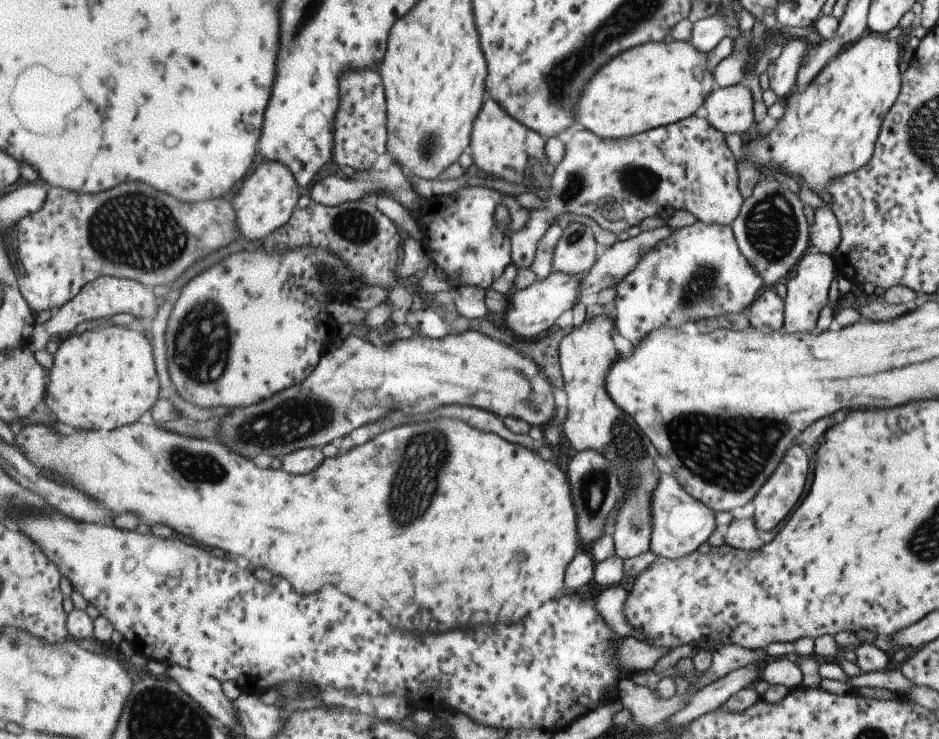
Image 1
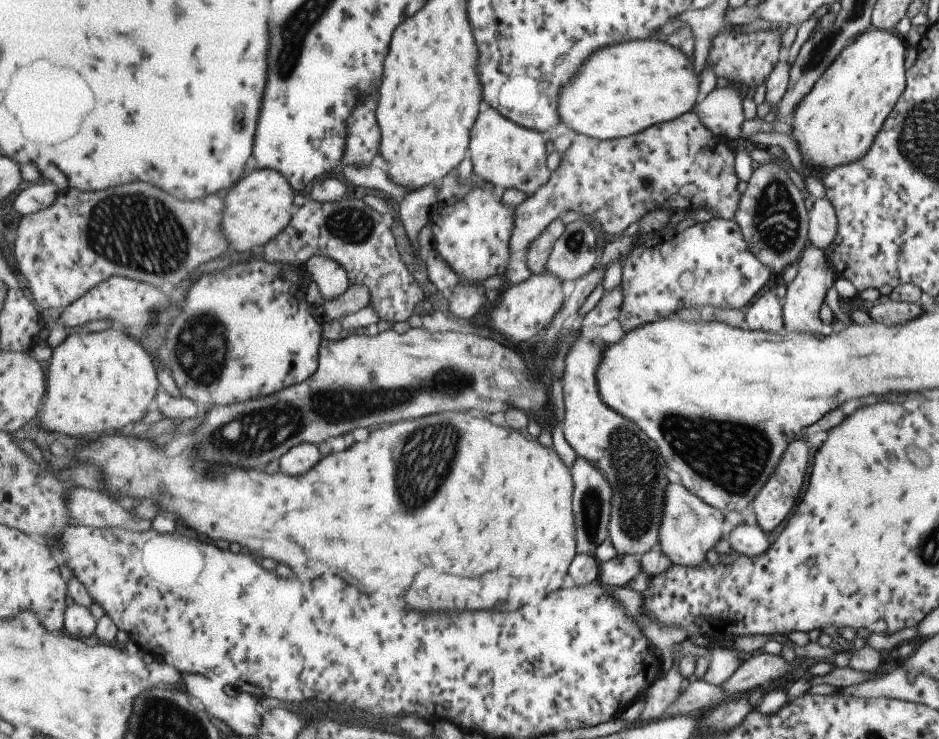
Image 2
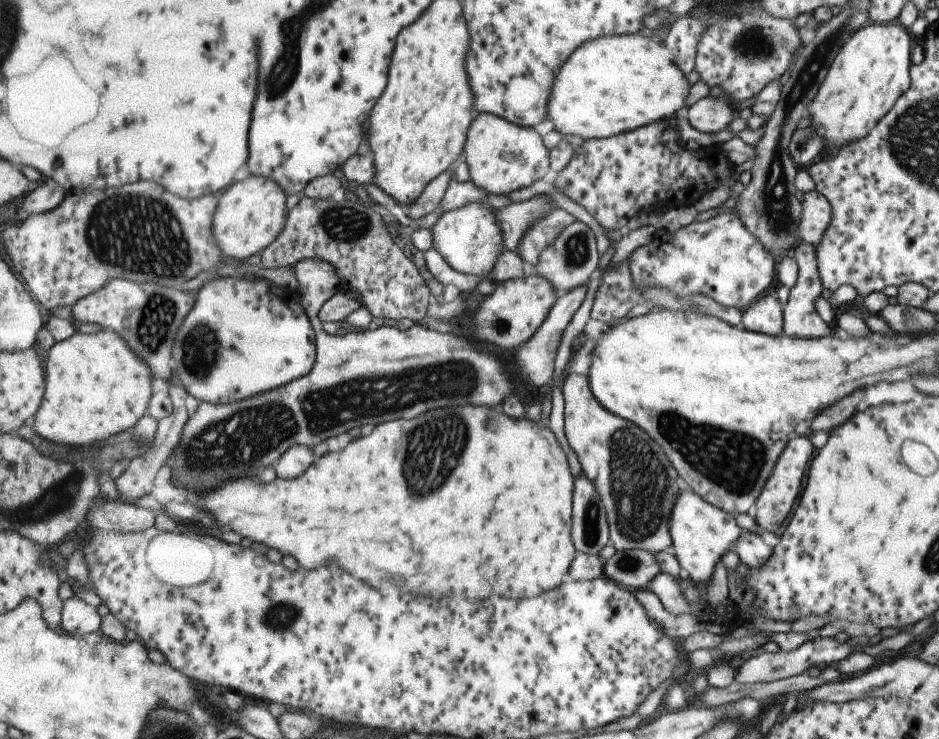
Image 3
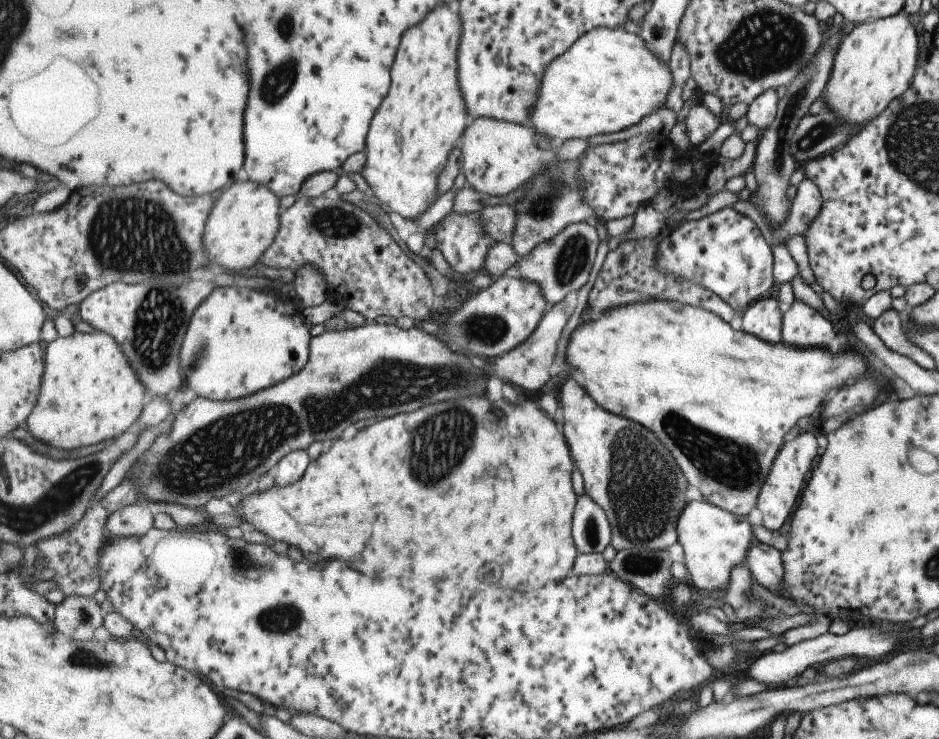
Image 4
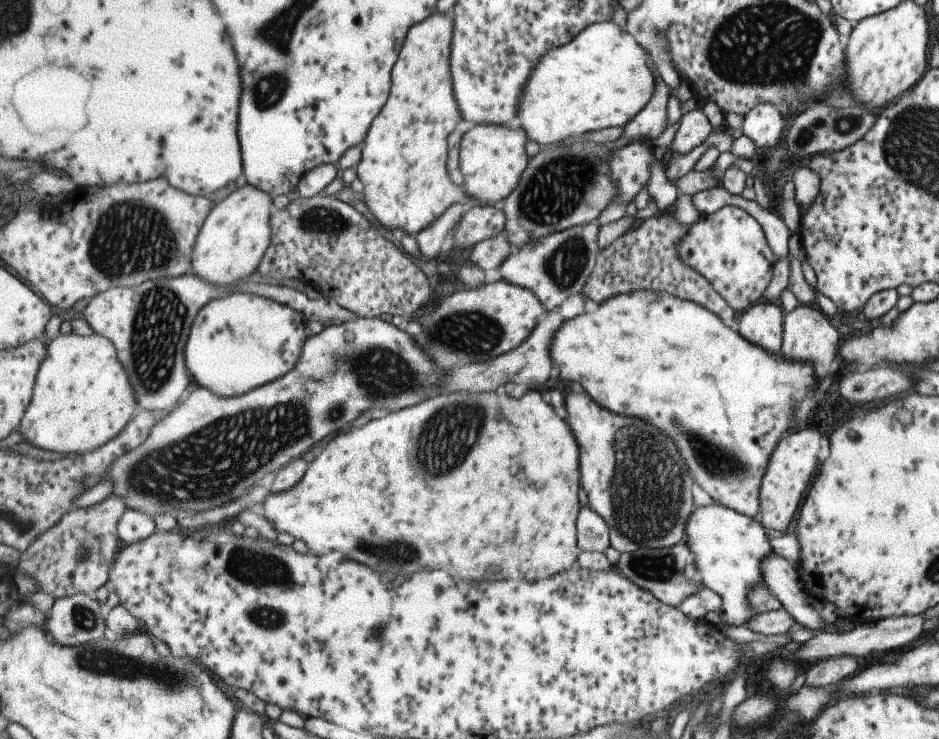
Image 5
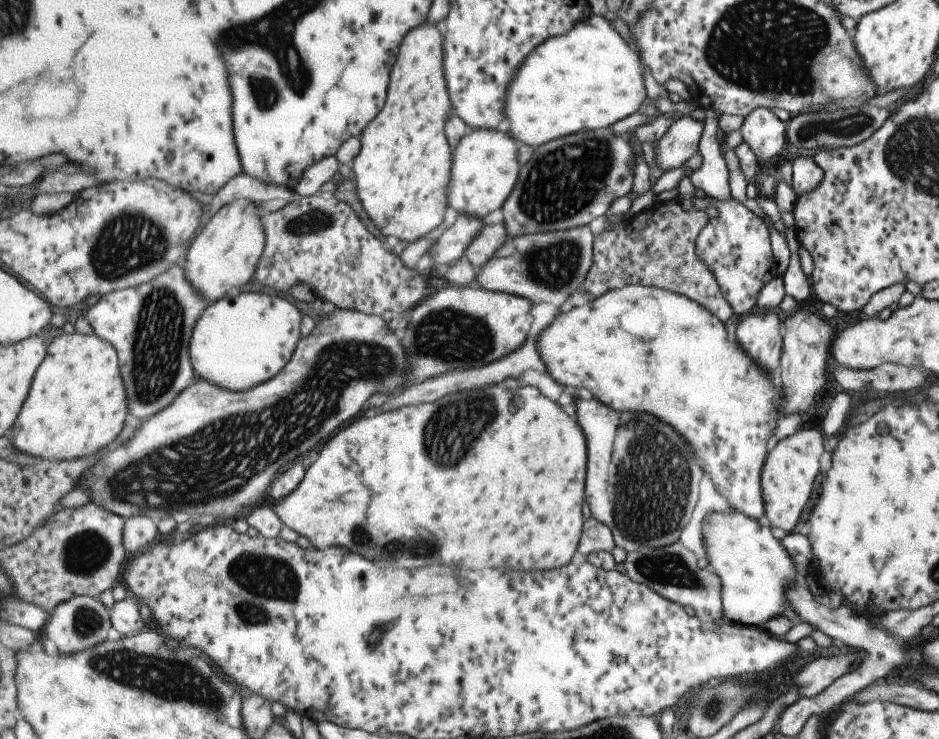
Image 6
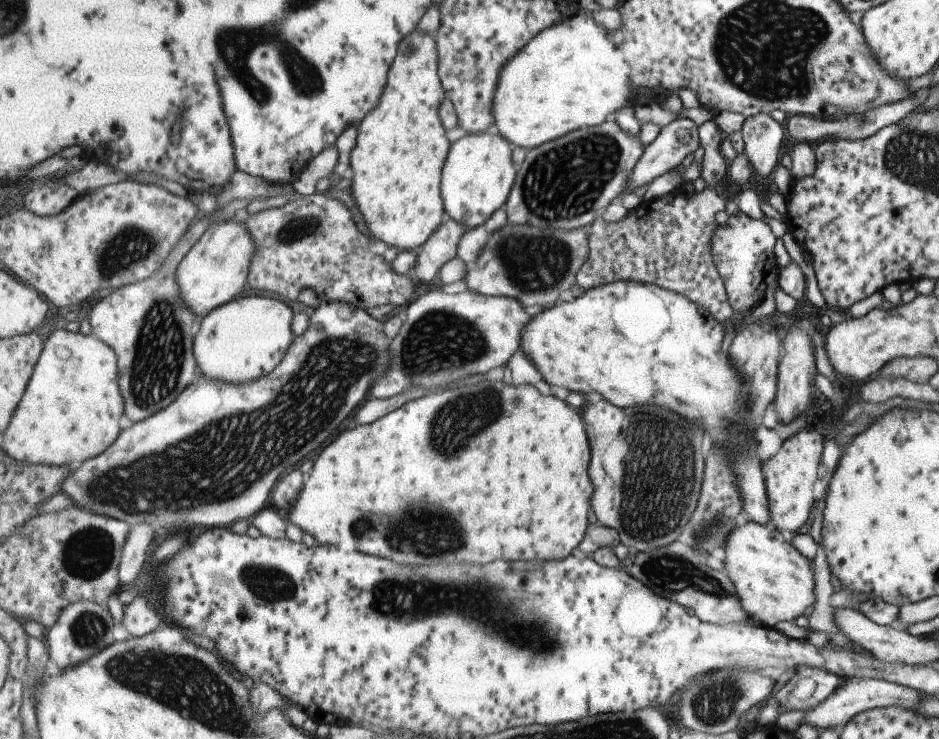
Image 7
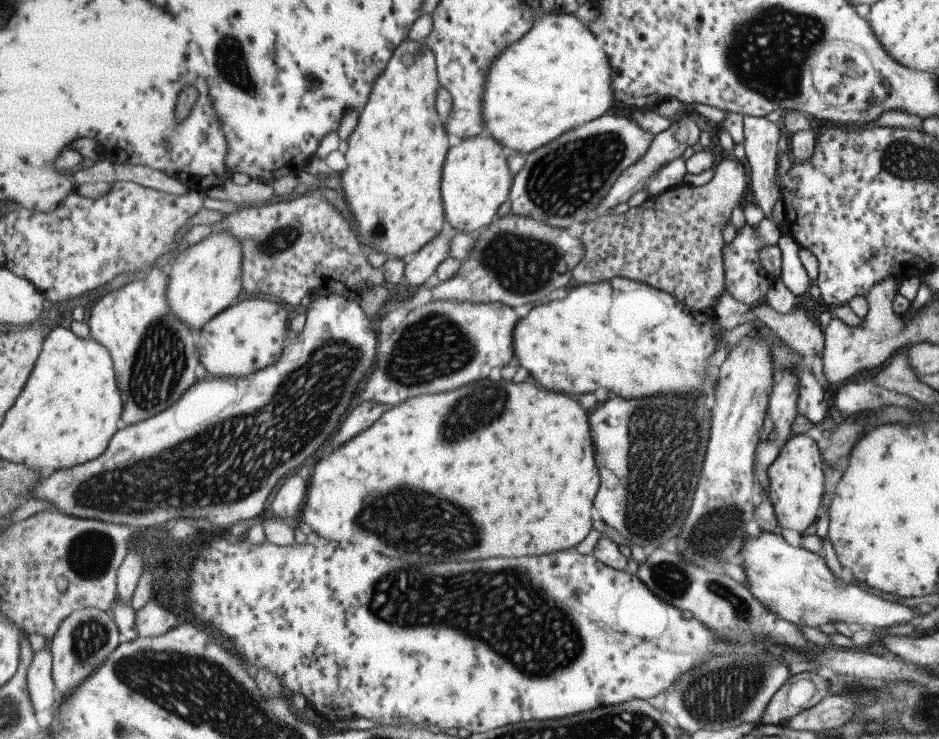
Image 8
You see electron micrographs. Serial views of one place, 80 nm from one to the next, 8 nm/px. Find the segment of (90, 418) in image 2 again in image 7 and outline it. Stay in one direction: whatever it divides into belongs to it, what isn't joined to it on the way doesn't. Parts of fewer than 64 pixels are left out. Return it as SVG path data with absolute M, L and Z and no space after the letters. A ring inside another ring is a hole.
M71 327L69 330L61 329L57 330L57 332L53 331L49 335L46 351L42 352L42 358L43 360L39 360L39 366L35 367L34 375L31 377L29 388L27 388L27 396L23 398L23 404L19 406L19 412L15 412L15 420L11 420L11 426L3 434L2 449L11 458L21 460L21 462L28 462L31 465L69 465L76 467L105 452L123 432L119 422L121 422L123 414L126 414L126 400L120 386L119 371L117 370L117 354L115 354L115 350L113 350L111 345L97 338L94 334L85 335L83 332L79 332Z

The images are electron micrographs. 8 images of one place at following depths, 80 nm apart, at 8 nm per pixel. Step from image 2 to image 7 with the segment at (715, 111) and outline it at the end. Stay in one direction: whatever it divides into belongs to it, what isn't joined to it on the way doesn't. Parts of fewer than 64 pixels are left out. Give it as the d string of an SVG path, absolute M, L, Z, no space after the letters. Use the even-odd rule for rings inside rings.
M683 117L662 127L656 139L645 148L627 184L630 188L619 196L619 200L624 194L631 193L632 188L647 186L657 176L685 165L698 146L697 126L690 119Z

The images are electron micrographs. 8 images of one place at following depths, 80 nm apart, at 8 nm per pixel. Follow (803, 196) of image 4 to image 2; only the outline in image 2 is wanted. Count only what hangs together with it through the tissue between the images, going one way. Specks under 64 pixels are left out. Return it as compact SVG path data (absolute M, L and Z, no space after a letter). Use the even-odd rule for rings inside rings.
M812 198L811 209L806 213L808 244L825 251L836 235L837 221L833 207L826 198Z

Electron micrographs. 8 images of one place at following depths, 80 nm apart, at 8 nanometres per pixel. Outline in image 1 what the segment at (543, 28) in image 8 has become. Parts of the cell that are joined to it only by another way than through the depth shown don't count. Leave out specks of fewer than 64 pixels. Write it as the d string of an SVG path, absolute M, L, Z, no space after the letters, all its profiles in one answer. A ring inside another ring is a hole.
M672 41L672 42L654 42L645 43L640 47L632 48L622 55L616 56L611 62L607 63L603 70L598 71L598 74L594 76L590 84L587 85L585 91L583 91L582 99L578 102L576 107L576 119L579 126L582 124L585 129L589 129L594 133L597 133L600 137L606 139L618 139L621 137L630 137L638 135L657 127L666 127L667 125L681 122L687 119L693 112L699 108L705 102L707 96L711 94L711 88L713 88L713 75L712 72L707 69L707 63L705 63L705 54L699 52L689 41Z

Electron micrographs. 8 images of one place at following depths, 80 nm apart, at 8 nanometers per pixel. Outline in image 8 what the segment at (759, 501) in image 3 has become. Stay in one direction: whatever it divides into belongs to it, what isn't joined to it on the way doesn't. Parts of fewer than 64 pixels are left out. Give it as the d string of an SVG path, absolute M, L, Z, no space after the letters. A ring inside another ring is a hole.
M808 433L790 436L782 444L777 456L766 468L768 485L765 490L779 529L791 528L801 533L814 522L821 506L823 492L827 489L822 468L817 445Z

